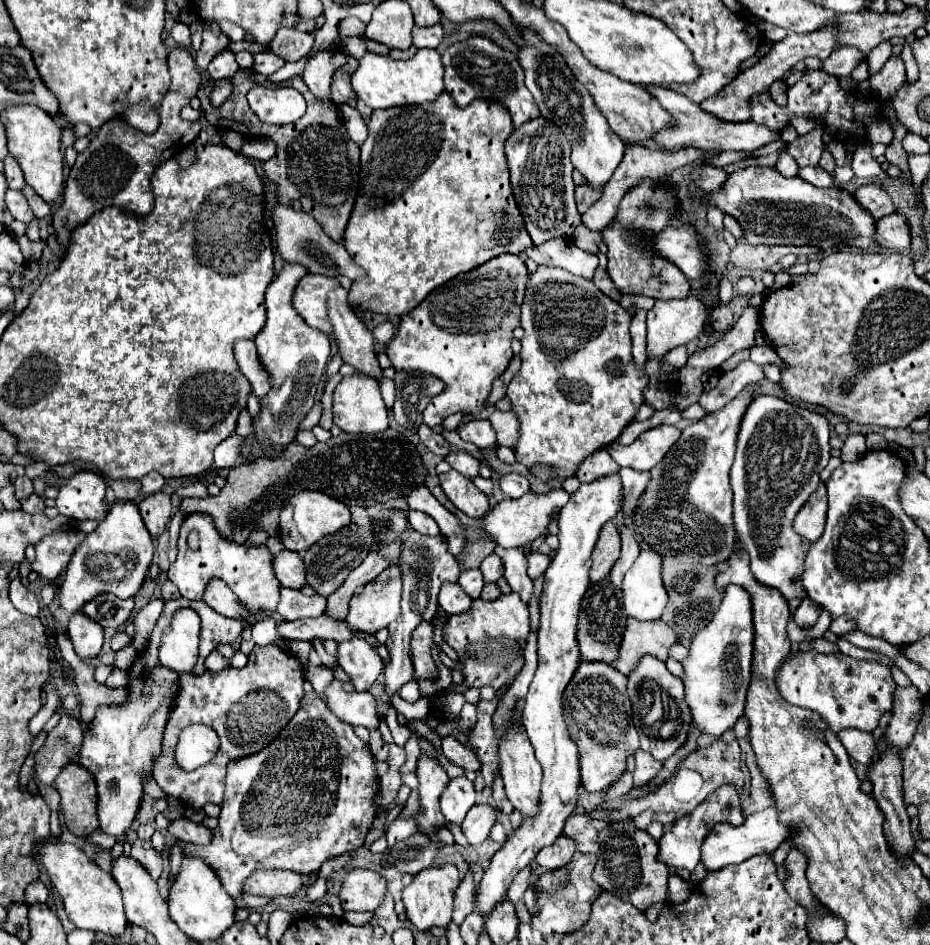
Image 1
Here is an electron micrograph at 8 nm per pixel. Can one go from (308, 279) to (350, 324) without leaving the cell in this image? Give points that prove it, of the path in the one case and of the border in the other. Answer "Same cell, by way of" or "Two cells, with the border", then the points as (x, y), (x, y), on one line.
Two cells, with the border (331, 336), (332, 326), (330, 325), (326, 303), (328, 293), (332, 289), (334, 289), (334, 287), (340, 285)

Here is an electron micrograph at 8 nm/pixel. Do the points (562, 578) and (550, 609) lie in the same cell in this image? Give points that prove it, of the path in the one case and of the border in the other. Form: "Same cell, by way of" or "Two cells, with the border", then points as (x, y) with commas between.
Same cell, by way of (552, 594)

